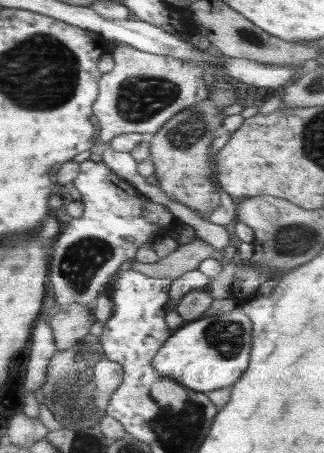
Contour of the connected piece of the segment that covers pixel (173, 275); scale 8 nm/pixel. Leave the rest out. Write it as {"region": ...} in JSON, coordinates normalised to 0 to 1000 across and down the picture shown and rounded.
{"region":[[[599,525],[577,539],[552,541],[534,550],[531,561],[519,561],[515,570],[494,572],[478,583],[435,583],[414,576],[404,594],[466,611],[519,614],[534,620],[562,605],[608,594],[617,578],[651,570],[657,556],[660,545],[648,536]]]}

